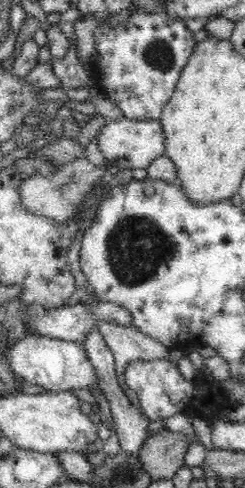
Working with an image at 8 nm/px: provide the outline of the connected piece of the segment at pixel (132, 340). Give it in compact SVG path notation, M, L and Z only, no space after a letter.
M107 320L100 321L97 329L113 354L118 384L131 405L138 409L139 413L144 413L138 394L125 382L126 368L131 361L169 360L171 350L136 327L127 327Z

